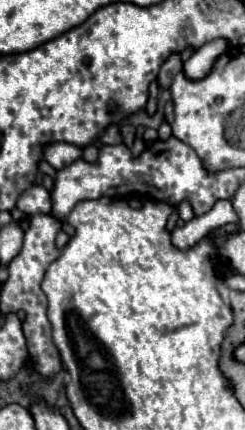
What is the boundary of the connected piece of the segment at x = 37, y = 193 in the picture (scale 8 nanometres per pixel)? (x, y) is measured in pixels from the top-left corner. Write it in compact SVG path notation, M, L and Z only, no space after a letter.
M33 185L31 189L27 189L19 201L17 201L17 209L21 209L25 215L35 215L35 213L51 213L51 195L45 187L41 185Z

